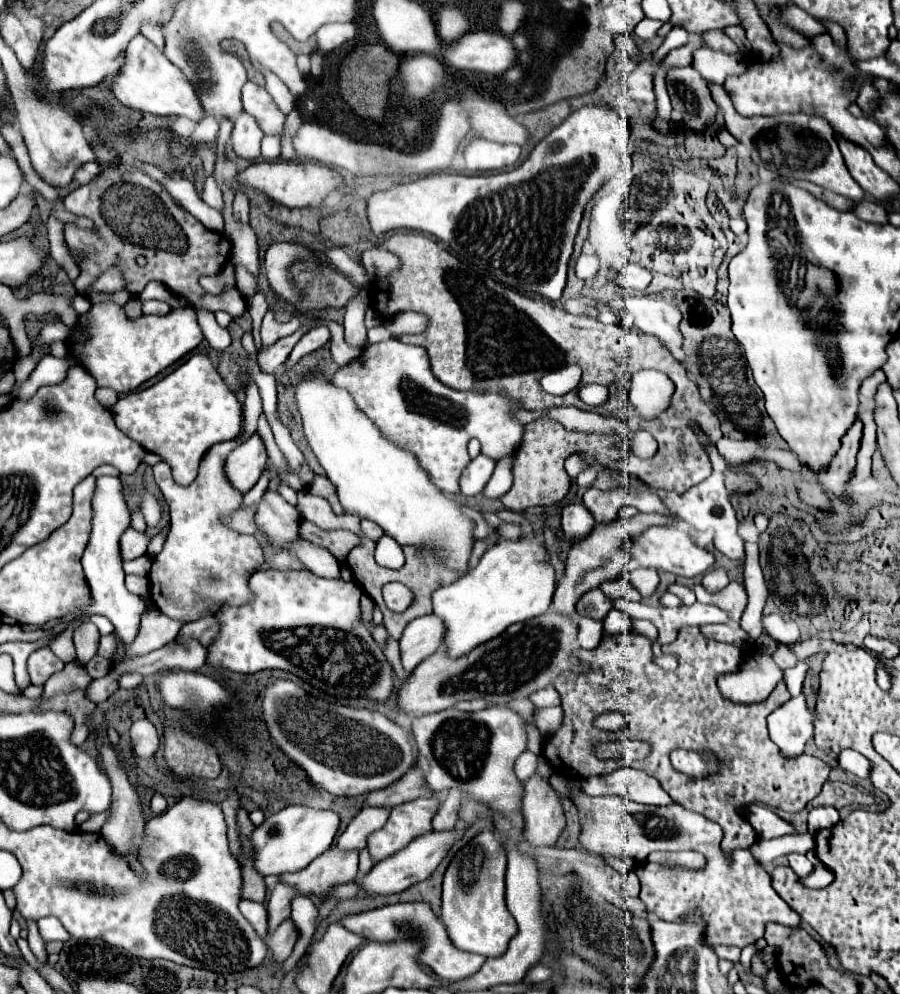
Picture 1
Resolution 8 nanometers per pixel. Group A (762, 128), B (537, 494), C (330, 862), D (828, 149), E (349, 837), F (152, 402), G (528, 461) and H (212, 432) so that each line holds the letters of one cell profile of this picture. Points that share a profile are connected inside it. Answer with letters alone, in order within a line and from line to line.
A D
B G
C
E
F H

